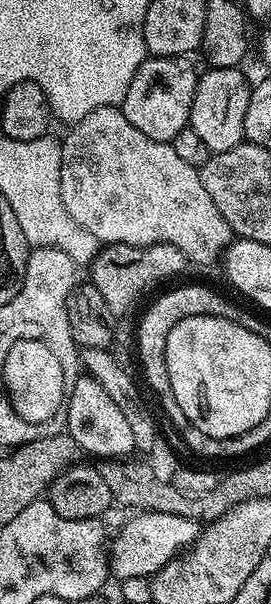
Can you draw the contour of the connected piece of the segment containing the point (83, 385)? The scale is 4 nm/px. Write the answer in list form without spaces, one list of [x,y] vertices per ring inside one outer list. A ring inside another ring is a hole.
[[[85,374],[79,375],[72,386],[72,394],[68,398],[68,418],[65,431],[78,443],[79,449],[90,456],[98,456],[102,460],[120,460],[135,455],[136,449],[132,438],[132,426],[128,426],[128,418],[120,414],[120,406],[112,402],[104,386],[96,378]]]

